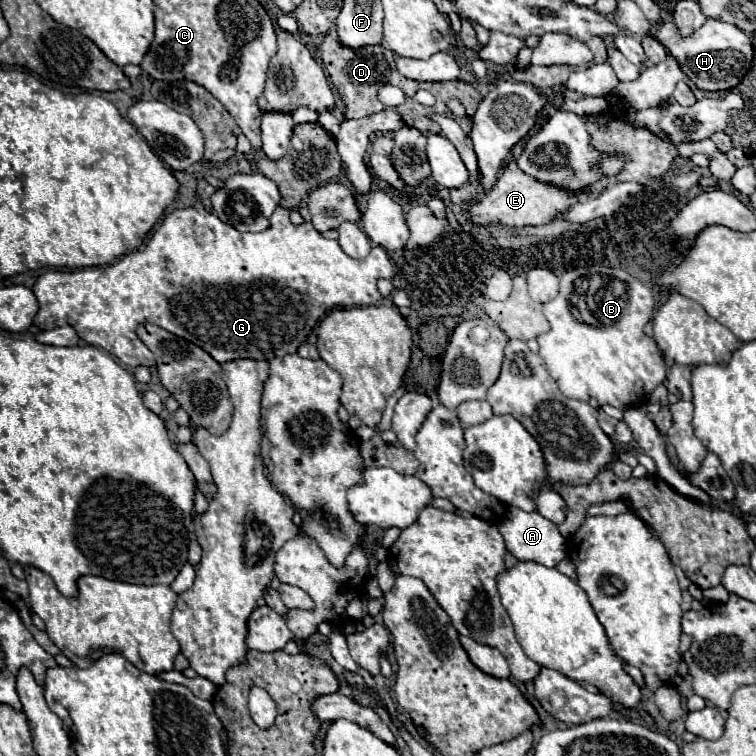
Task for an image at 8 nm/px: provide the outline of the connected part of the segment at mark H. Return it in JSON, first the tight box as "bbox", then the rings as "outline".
{"bbox":[649,17,753,91],"outline":[[[667,17],[661,19],[657,25],[651,25],[649,35],[655,37],[669,51],[671,57],[675,57],[683,73],[703,91],[733,89],[751,67],[751,59],[753,59],[751,37],[745,35],[737,25],[719,19],[707,19],[693,35],[681,37],[675,23]]]}

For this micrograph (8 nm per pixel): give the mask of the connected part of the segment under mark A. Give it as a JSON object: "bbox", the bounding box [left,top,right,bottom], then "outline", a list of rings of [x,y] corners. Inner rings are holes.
{"bbox":[499,507,567,567],"outline":[[[517,507],[509,509],[507,519],[503,523],[499,523],[499,533],[503,535],[507,549],[519,561],[535,561],[535,563],[541,563],[545,567],[557,567],[557,563],[567,557],[565,537],[559,533],[559,529],[557,529],[557,525],[553,521],[545,519],[537,511],[527,513],[527,511],[517,509]]]}

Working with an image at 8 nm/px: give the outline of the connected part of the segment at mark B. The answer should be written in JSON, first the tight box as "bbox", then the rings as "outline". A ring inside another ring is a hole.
{"bbox":[537,265,665,409],"outline":[[[591,265],[563,273],[559,295],[543,303],[543,313],[551,323],[551,329],[537,337],[539,355],[547,363],[547,369],[557,381],[561,393],[581,401],[589,401],[591,397],[595,397],[599,405],[609,403],[619,409],[647,401],[653,389],[665,381],[665,361],[659,353],[659,347],[651,337],[643,333],[643,327],[653,317],[653,309],[655,299],[651,289],[647,289],[639,279],[635,279],[623,269]]]}

